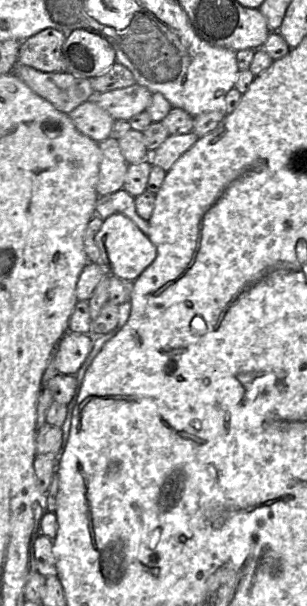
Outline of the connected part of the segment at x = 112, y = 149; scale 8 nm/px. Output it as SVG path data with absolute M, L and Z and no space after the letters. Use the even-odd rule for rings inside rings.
M108 137L99 143L101 163L96 191L99 196L114 193L124 187L129 164L125 160L118 140Z

